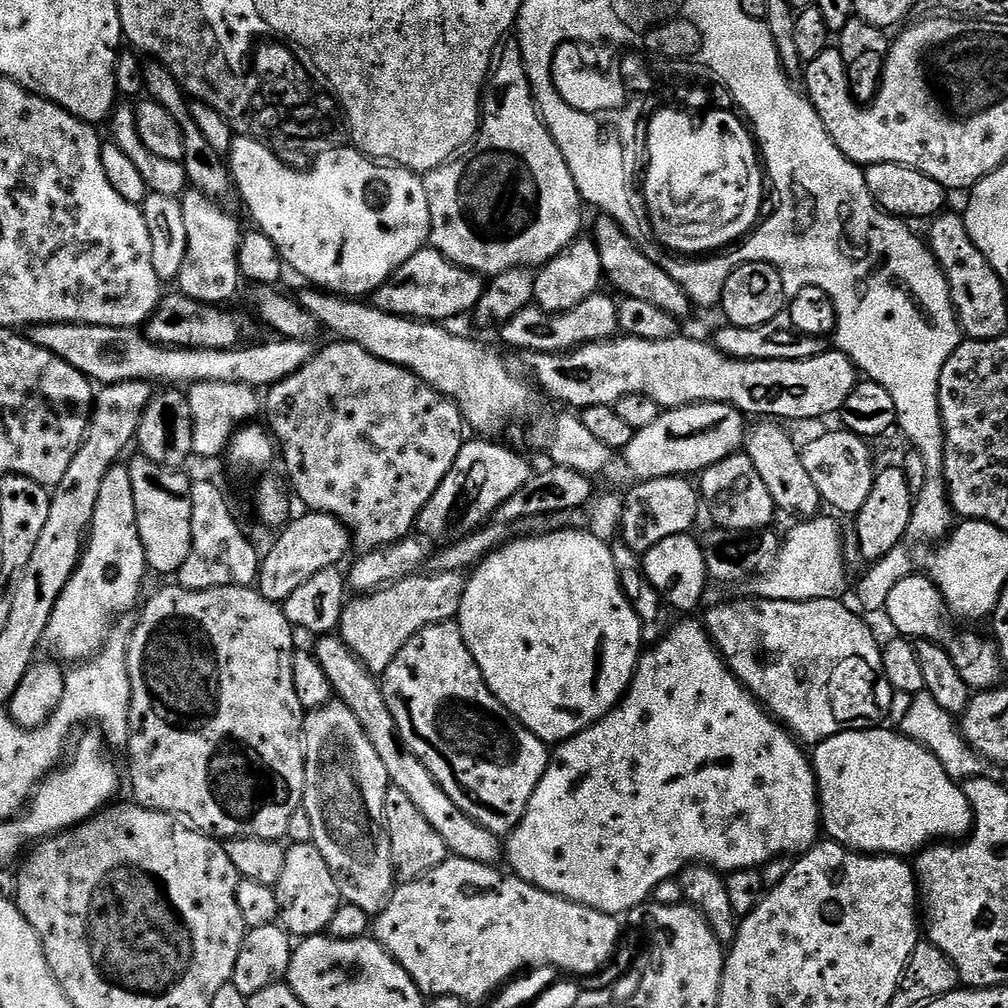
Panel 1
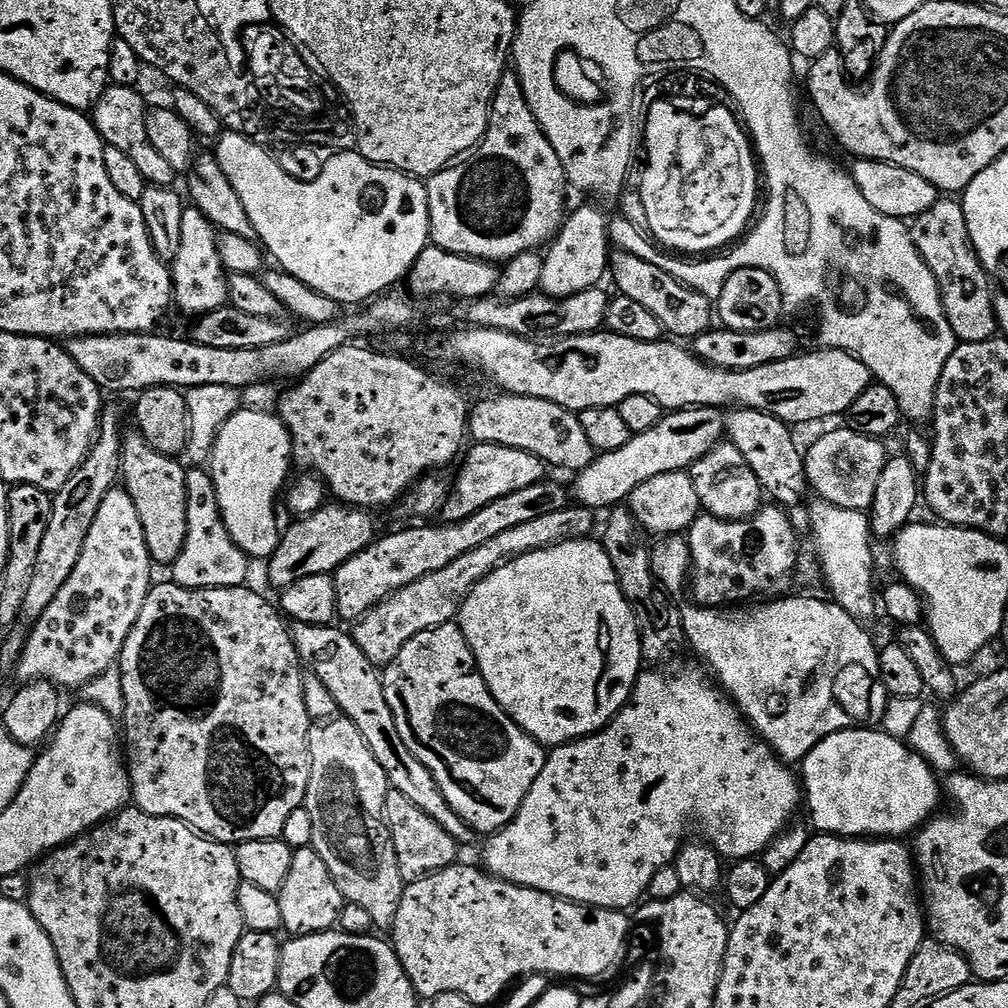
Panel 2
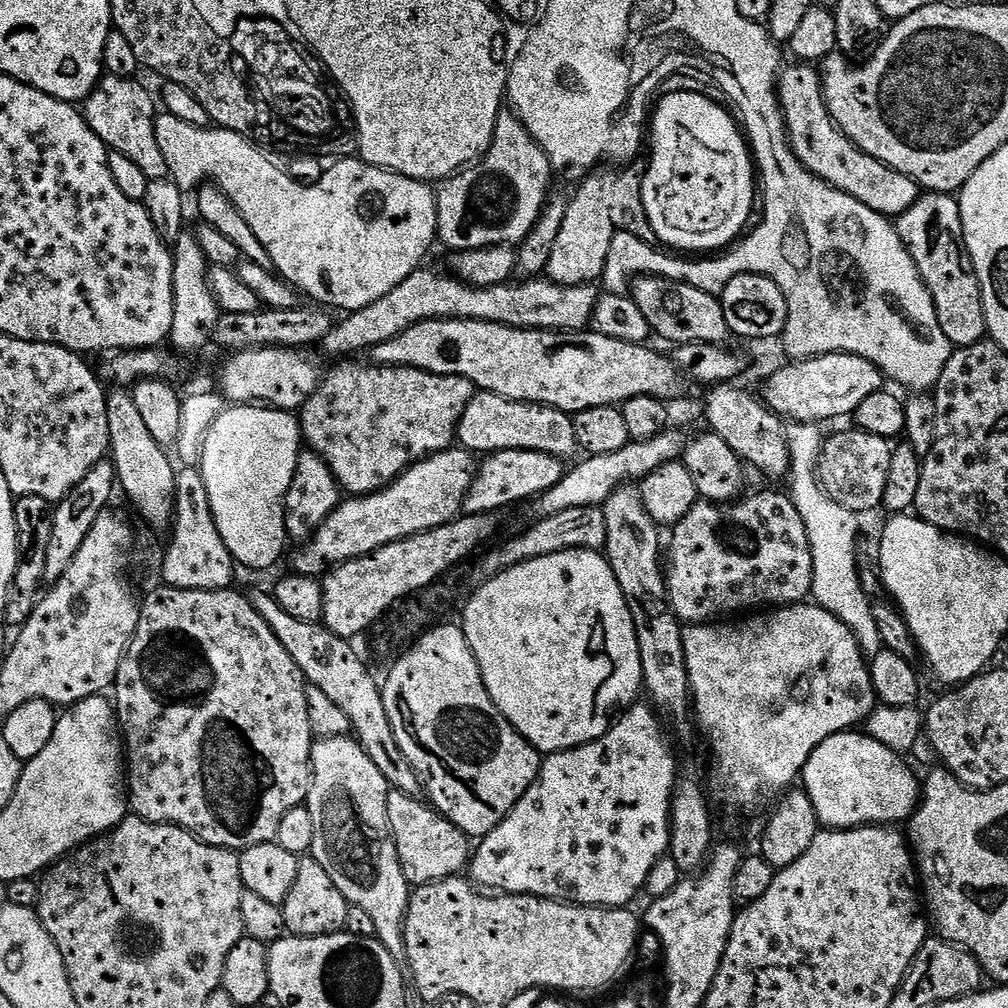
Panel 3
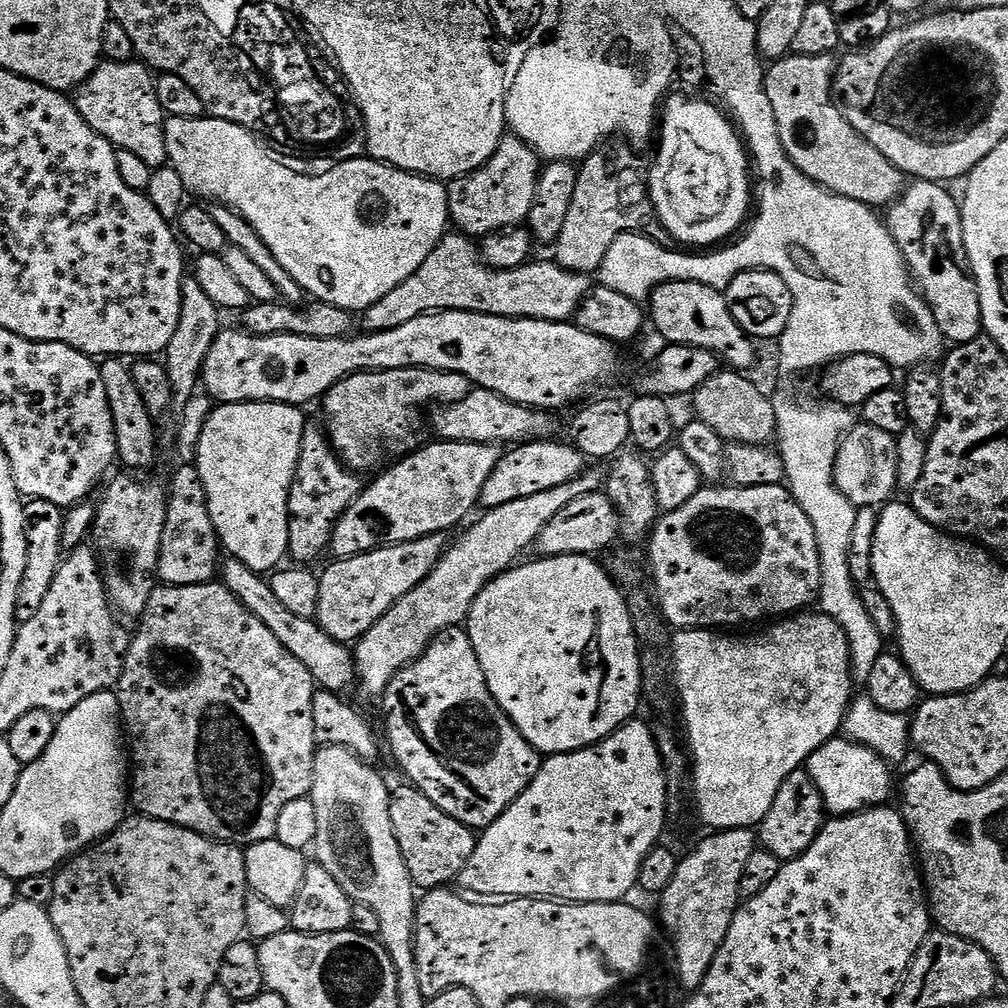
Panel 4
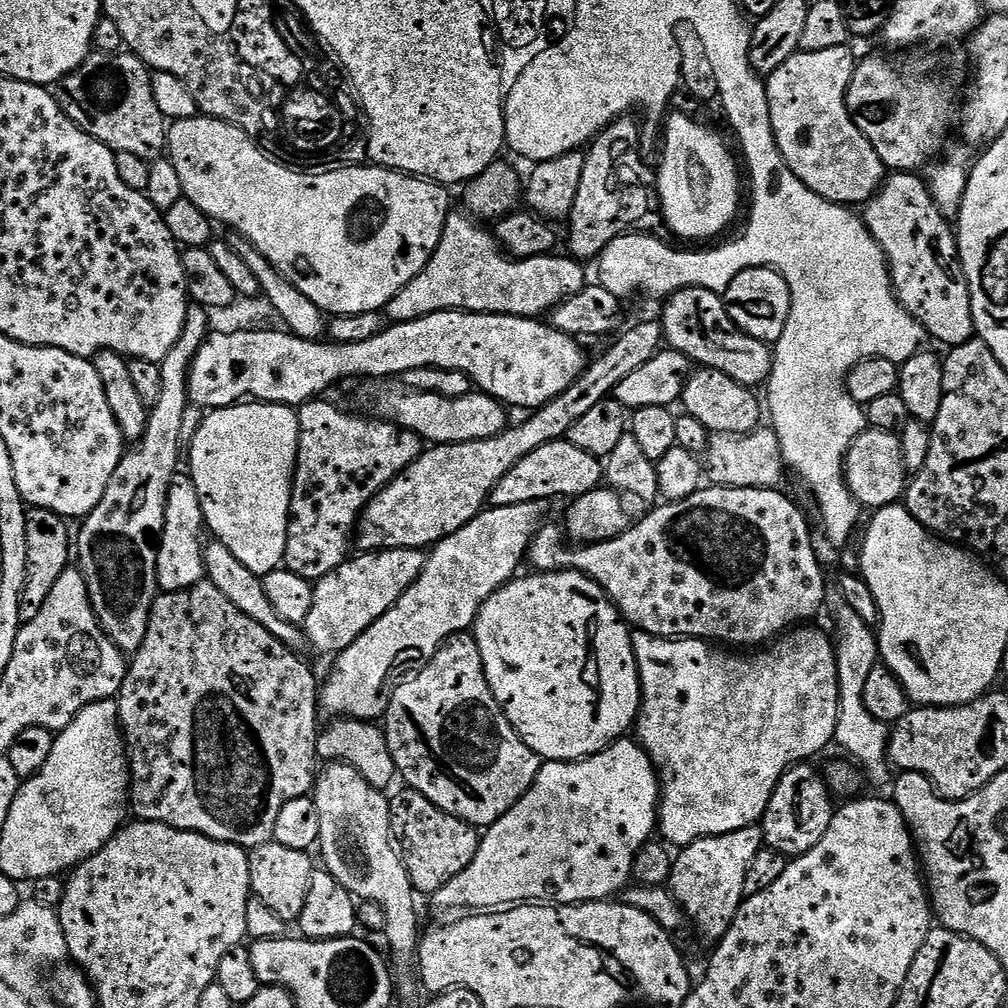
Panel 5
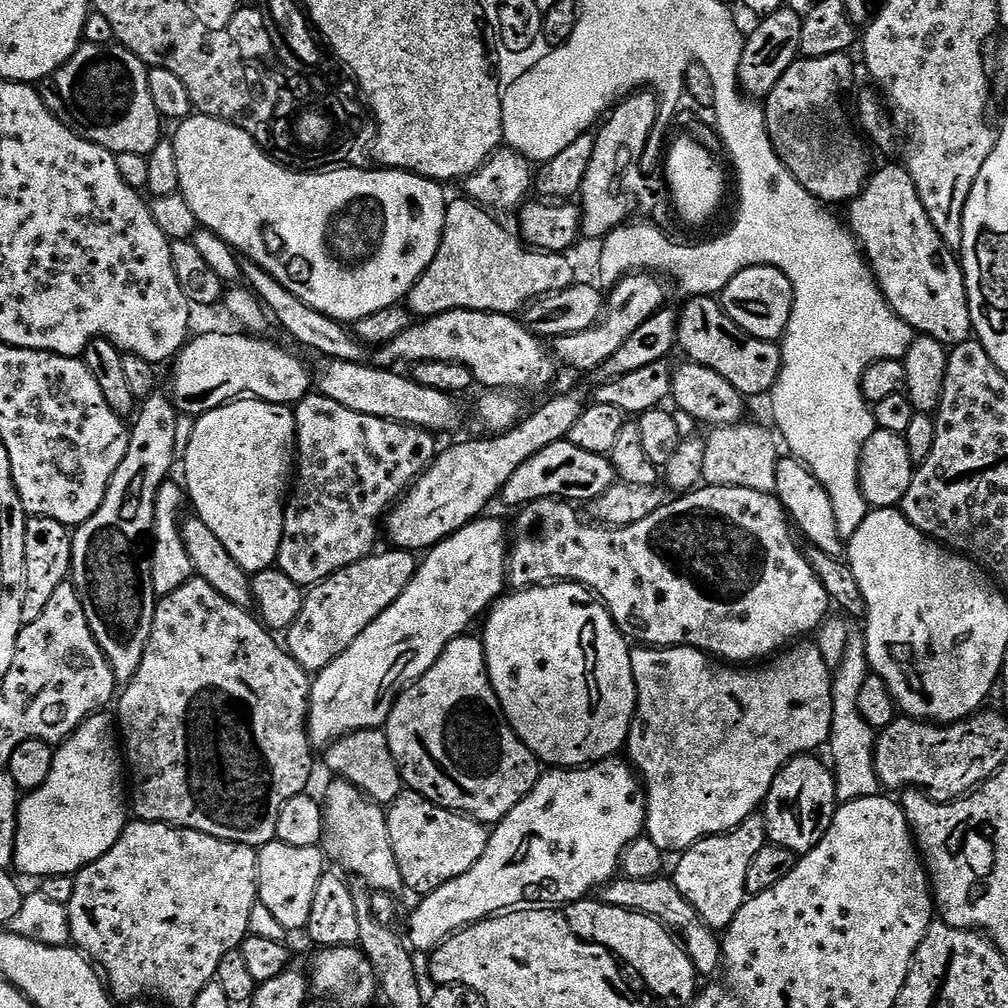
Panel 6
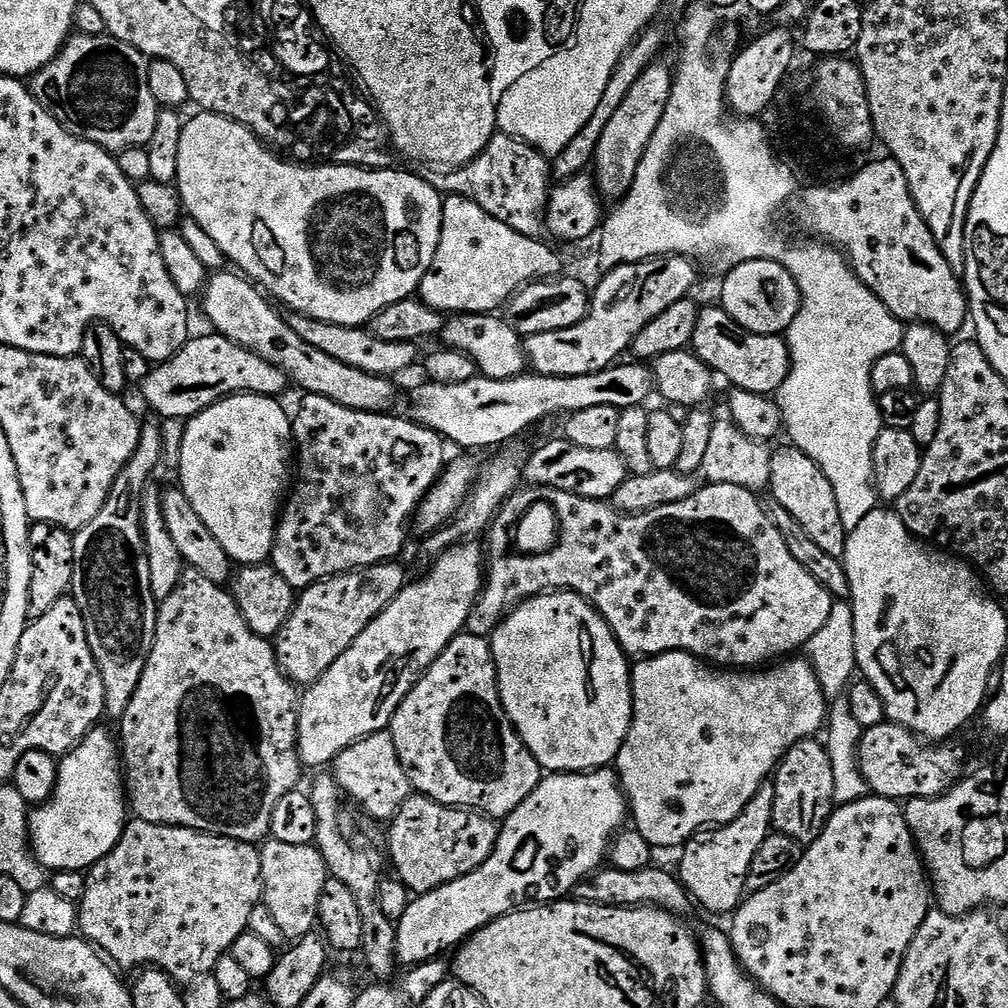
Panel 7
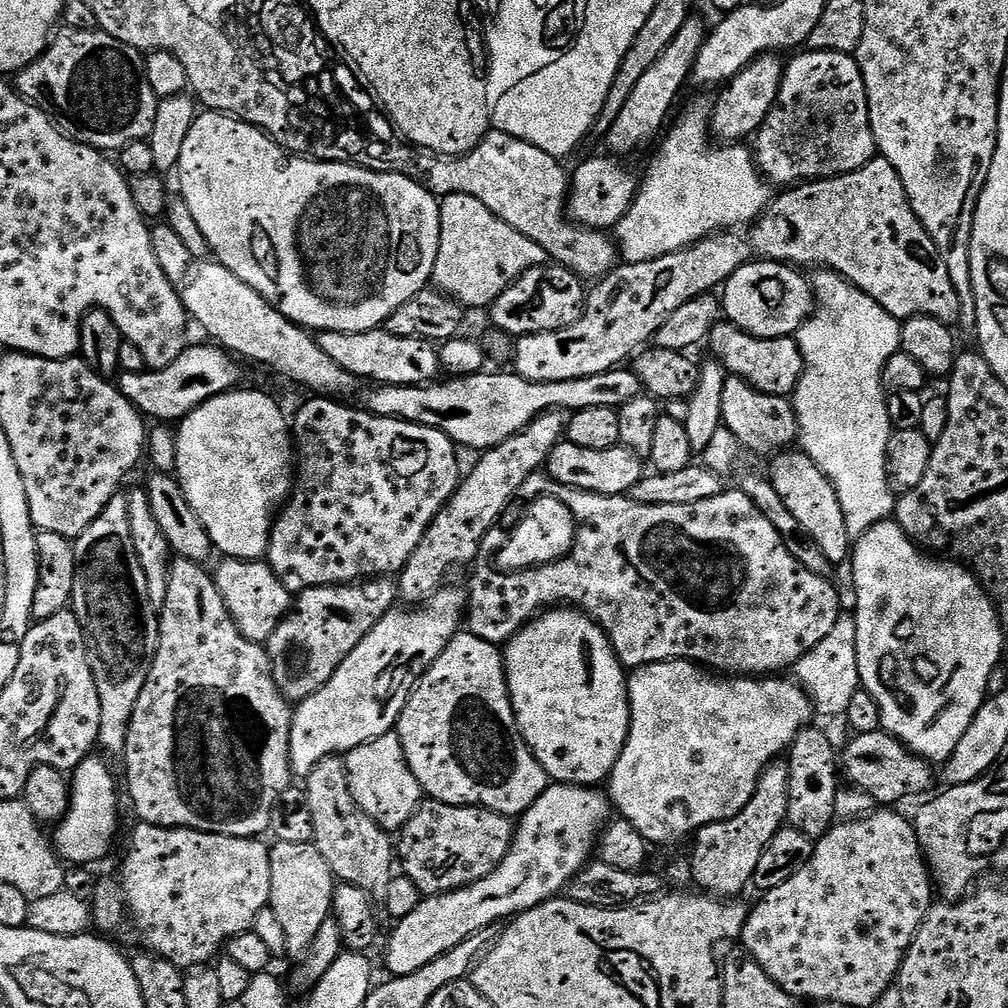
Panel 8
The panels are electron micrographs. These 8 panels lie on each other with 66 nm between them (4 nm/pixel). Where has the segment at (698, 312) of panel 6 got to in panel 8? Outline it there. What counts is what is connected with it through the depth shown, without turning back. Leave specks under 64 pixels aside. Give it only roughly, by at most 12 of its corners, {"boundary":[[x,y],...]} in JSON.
{"boundary":[[717,322],[707,337],[724,369],[791,397],[804,359],[792,336]]}

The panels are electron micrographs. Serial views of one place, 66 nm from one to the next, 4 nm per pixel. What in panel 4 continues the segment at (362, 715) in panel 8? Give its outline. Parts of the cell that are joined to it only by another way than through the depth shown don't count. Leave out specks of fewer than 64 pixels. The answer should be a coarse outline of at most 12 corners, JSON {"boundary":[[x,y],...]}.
{"boundary":[[601,473],[484,517],[355,645],[383,697]]}

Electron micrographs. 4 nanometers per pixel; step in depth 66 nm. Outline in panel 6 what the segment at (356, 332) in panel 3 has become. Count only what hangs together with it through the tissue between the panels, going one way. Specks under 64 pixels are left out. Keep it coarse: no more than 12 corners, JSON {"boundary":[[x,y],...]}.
{"boundary":[[453,199],[413,317],[523,313],[577,283],[491,211]]}

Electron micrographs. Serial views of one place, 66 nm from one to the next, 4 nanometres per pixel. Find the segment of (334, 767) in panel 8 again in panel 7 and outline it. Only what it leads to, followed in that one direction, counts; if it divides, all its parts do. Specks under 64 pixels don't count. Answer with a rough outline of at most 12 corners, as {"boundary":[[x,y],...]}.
{"boundary":[[330,774],[310,787],[315,847],[362,914],[375,979],[397,975],[397,921],[382,914],[380,856],[352,840]]}

